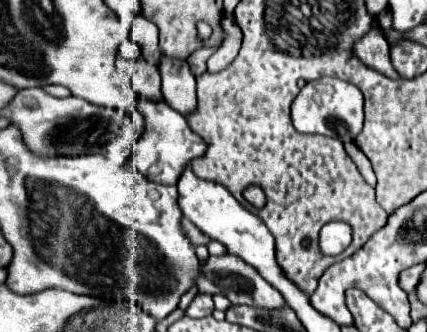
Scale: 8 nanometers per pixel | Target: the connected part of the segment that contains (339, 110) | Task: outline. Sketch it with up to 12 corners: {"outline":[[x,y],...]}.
{"outline":[[333,77],[311,81],[291,103],[305,135],[353,141],[363,95]]}

